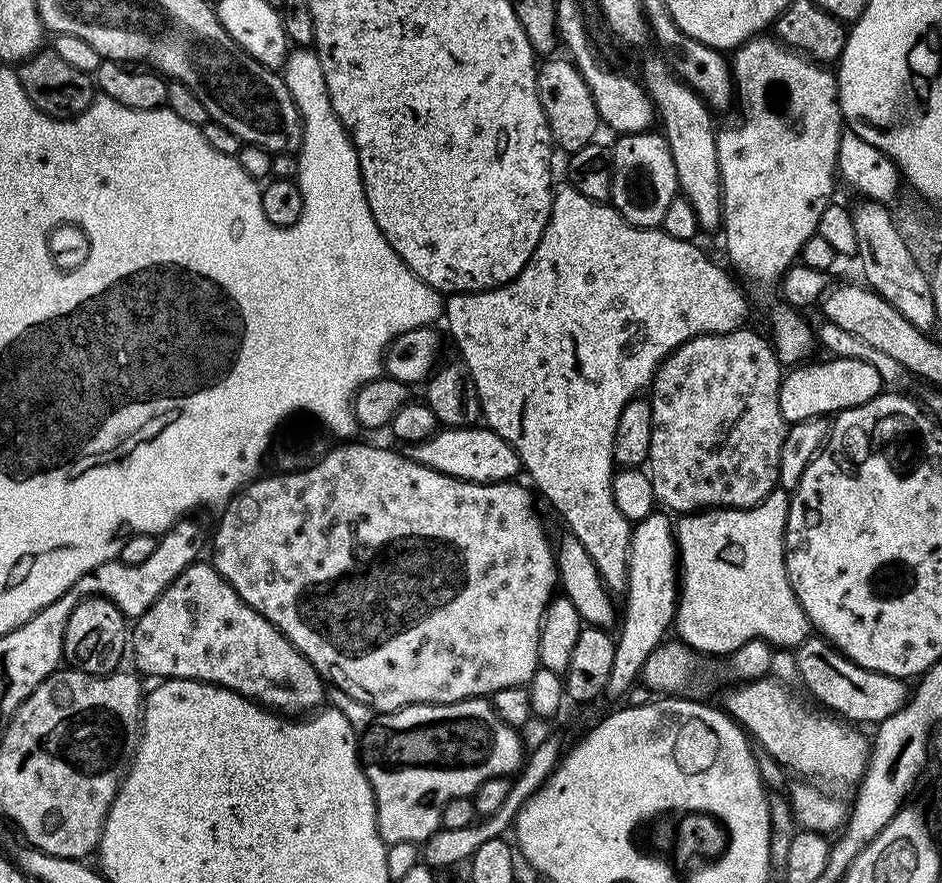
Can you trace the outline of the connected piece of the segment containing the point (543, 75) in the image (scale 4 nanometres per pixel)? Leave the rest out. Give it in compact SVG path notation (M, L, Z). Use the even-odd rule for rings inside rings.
M545 59L537 67L536 89L542 110L546 114L546 122L550 126L553 145L559 151L561 148L564 154L571 154L582 150L582 146L593 143L597 139L596 131L601 131L602 125L598 106L594 106L594 94L590 94L590 86L586 86L586 78L582 78L571 60L556 59Z

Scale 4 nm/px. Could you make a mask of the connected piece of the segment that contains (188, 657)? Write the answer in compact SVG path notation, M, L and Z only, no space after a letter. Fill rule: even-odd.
M197 562L182 570L182 574L178 574L178 578L166 586L154 606L150 606L146 614L135 617L130 632L130 656L136 659L135 671L145 677L202 680L206 684L229 688L231 692L249 697L280 714L308 714L319 709L326 700L326 684L321 673L261 612L251 608L236 593L234 586L221 578L211 562Z

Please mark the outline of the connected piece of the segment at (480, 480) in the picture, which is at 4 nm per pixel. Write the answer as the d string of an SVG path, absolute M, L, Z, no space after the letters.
M473 426L470 428L446 428L441 427L429 440L423 440L420 444L413 444L410 448L411 459L416 460L422 466L430 466L430 470L445 472L447 476L453 476L459 480L468 480L472 484L499 484L511 481L521 475L522 465L518 454L508 443L487 426Z

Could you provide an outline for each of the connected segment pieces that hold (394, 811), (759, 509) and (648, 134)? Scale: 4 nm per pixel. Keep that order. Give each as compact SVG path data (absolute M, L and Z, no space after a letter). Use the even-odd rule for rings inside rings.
M488 698L459 700L453 704L411 704L405 708L399 708L397 712L386 712L377 715L359 737L358 744L360 763L374 794L378 834L384 839L385 845L397 844L398 842L410 842L417 846L423 845L424 841L430 839L441 828L442 810L450 801L454 798L462 798L463 796L475 797L478 786L482 786L482 782L486 782L490 778L498 778L499 776L508 778L513 774L519 773L526 759L526 749L524 743L520 741L519 731L511 728L505 720L501 720L496 709L492 706L491 699Z
M777 490L753 508L704 510L681 515L675 521L682 587L678 592L674 628L680 631L679 639L689 648L695 648L701 654L713 652L724 658L751 640L764 640L776 650L794 650L808 639L810 625L790 586L784 565L789 499L787 491Z
M659 131L630 132L619 137L616 145L611 145L612 154L612 199L613 208L620 213L626 222L635 228L660 228L666 218L666 209L670 202L678 195L674 158L670 158L670 146L664 141Z

